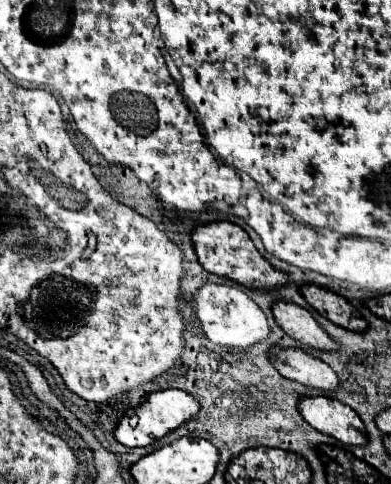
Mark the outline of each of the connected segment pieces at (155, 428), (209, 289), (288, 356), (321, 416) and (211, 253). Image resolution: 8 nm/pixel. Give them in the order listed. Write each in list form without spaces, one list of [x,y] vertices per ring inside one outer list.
[[[173,388],[171,390],[153,392],[153,394],[149,394],[145,404],[125,412],[121,422],[117,424],[115,438],[121,444],[129,446],[129,448],[149,446],[153,442],[153,438],[163,438],[167,432],[171,432],[171,430],[179,428],[181,424],[189,422],[191,418],[195,418],[195,414],[199,414],[199,400],[193,394],[189,394],[185,390],[173,390]]]
[[[205,284],[201,290],[195,292],[195,308],[197,308],[197,316],[201,320],[205,336],[215,344],[233,346],[233,348],[249,348],[263,342],[271,334],[271,328],[263,310],[237,286]]]
[[[273,348],[273,360],[275,368],[281,376],[287,376],[291,380],[297,380],[305,386],[333,392],[341,386],[337,374],[319,358],[313,358],[301,350],[281,350]]]
[[[325,396],[303,398],[299,402],[299,412],[315,430],[333,436],[343,444],[349,446],[369,444],[365,426],[357,412],[337,400],[329,400]]]
[[[211,222],[207,226],[199,226],[193,232],[193,244],[199,258],[199,264],[217,276],[225,276],[245,288],[259,288],[259,290],[279,290],[287,284],[287,274],[273,268],[255,248],[249,234],[231,222]]]

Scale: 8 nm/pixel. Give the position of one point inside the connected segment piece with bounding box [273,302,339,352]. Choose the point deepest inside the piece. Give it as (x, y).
(296, 321)

